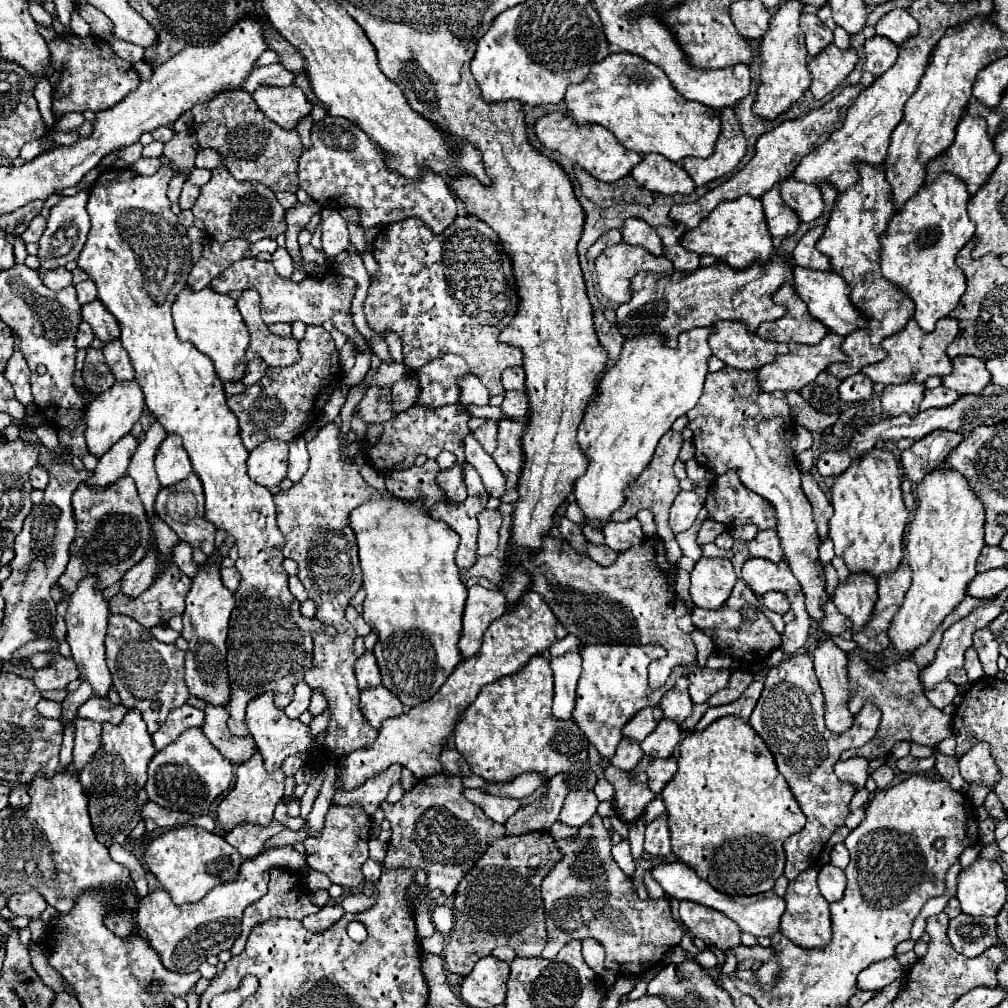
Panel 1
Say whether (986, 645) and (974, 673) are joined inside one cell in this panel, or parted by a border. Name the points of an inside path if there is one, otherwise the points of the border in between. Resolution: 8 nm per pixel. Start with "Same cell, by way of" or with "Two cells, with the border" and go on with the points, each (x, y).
Two cells, with the border (972, 646), (977, 650), (977, 655), (979, 656), (980, 662), (982, 663), (985, 675)

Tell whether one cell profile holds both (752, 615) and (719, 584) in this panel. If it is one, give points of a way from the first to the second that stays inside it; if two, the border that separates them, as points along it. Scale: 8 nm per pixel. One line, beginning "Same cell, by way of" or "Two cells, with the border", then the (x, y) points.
Two cells, with the border (694, 605), (703, 609), (707, 608), (709, 611), (718, 610), (719, 607), (723, 607), (727, 603), (727, 599), (731, 596), (732, 590), (739, 578)

